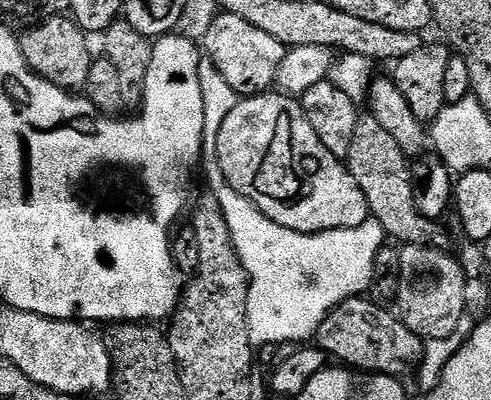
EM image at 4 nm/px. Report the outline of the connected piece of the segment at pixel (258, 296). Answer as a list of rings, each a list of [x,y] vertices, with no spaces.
[[[200,57],[198,72],[201,77],[201,94],[205,109],[202,159],[200,171],[207,184],[206,189],[217,196],[229,236],[243,271],[247,274],[247,327],[252,347],[276,348],[287,343],[307,344],[312,341],[321,326],[321,320],[337,304],[350,298],[366,295],[375,275],[375,261],[384,249],[385,235],[381,224],[368,220],[357,228],[326,230],[320,234],[293,232],[273,220],[269,220],[249,200],[245,200],[225,180],[217,154],[217,141],[221,125],[233,112],[239,95],[229,87],[211,58]]]

